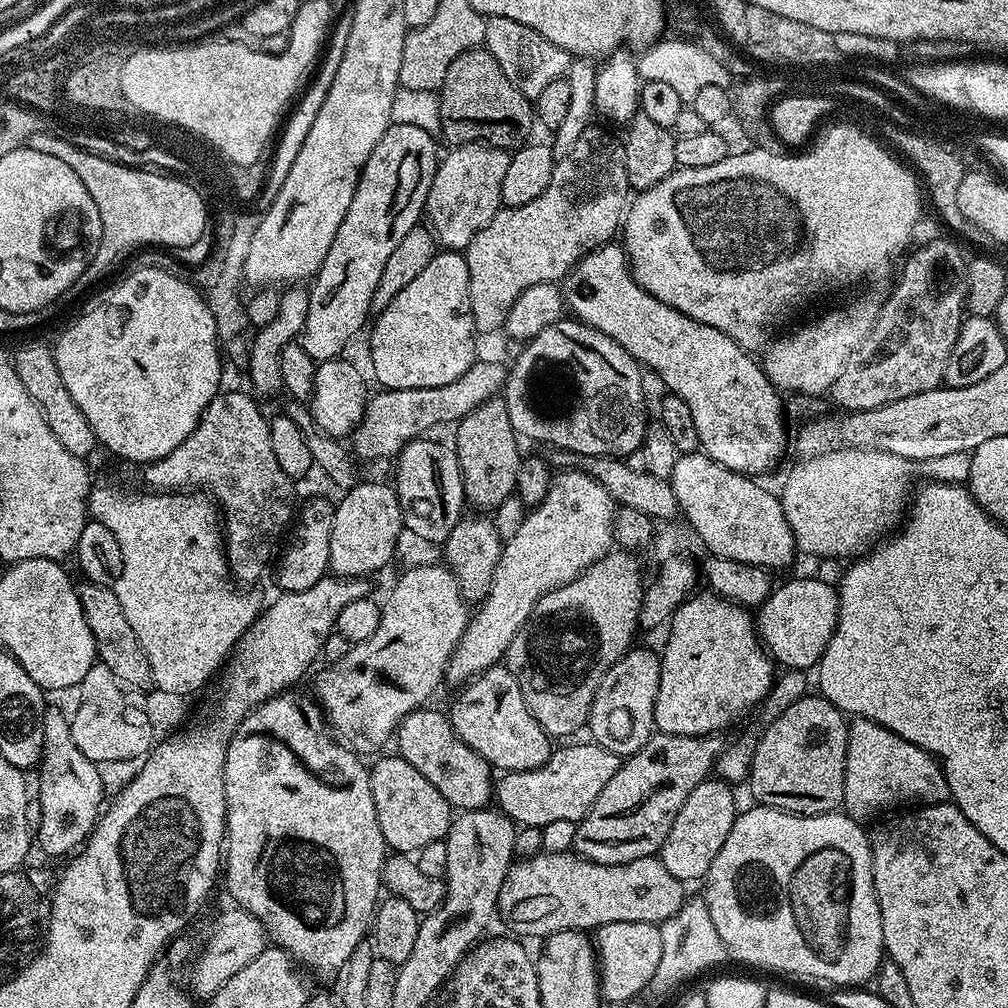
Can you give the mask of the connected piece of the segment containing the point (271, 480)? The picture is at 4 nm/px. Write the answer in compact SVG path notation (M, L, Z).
M221 391L210 406L206 406L186 442L166 454L166 458L143 469L149 489L158 492L203 490L215 501L226 533L224 555L228 557L229 573L244 586L255 585L252 583L263 574L264 567L273 563L274 553L294 520L294 482L282 474L282 466L278 466L274 458L269 417L260 413L257 401L249 396L244 392Z

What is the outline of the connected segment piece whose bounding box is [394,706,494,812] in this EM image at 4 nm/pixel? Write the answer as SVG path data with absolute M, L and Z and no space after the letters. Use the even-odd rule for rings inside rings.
M432 706L418 708L405 716L394 737L395 751L418 774L422 774L434 785L434 790L446 798L453 809L473 812L479 808L487 808L494 800L494 769L466 742L458 738L458 734L452 729L452 721L447 715L435 712Z

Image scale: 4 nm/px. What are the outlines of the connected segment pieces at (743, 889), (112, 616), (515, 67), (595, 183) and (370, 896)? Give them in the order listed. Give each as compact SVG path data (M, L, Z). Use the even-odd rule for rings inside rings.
M752 806L749 812L741 811L737 815L730 835L718 858L710 866L703 881L702 899L710 910L710 922L718 930L724 947L733 957L737 956L744 964L753 964L756 968L769 968L772 972L793 972L796 976L813 976L816 980L829 980L832 986L864 986L875 977L877 970L886 959L884 939L882 938L882 914L872 881L872 846L867 831L863 832L857 821L851 820L843 811L824 812L820 816L797 816L794 812L784 812L781 808Z
M81 583L76 593L82 602L82 614L86 614L86 626L94 634L96 655L99 663L110 666L110 671L118 674L118 678L128 681L138 689L148 690L153 687L150 658L146 658L146 650L134 635L130 622L126 622L126 614L122 614L122 605L118 603L115 591L104 588L101 584Z
M487 17L483 47L488 49L488 53L495 58L498 66L502 66L502 74L506 74L512 85L533 102L546 86L550 86L550 82L567 77L568 68L573 61L573 57L554 46L554 42L542 38L538 30L522 26L522 22L514 22L514 18Z
M598 124L589 125L567 155L557 159L551 182L538 198L526 202L526 206L501 207L494 219L478 230L468 244L464 257L470 270L470 306L477 329L481 333L503 329L510 306L518 302L518 294L522 294L522 290L563 281L581 256L609 243L615 237L612 235L621 231L631 190L623 143Z
M289 690L272 700L259 704L249 712L228 743L228 753L224 763L224 793L226 794L226 855L222 860L222 880L228 883L228 892L239 907L245 908L264 927L265 937L275 947L287 952L297 965L309 968L320 976L332 976L348 963L355 948L365 943L372 927L372 918L376 914L378 901L382 896L382 873L386 859L386 845L382 838L382 830L378 826L378 814L374 814L374 798L370 794L368 781L369 769L359 755L350 748L345 748L339 739L324 733L326 717L317 701L311 695L295 696ZM304 760L328 760L319 768L316 764L307 764Z

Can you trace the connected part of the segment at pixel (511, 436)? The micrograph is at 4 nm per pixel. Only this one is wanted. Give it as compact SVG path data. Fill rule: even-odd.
M502 398L482 402L478 410L466 414L466 418L458 421L454 431L456 431L454 449L464 480L465 501L471 506L473 504L476 507L473 509L476 510L494 510L506 497L516 492L518 470L522 459L521 441L516 431L512 429L506 402Z

